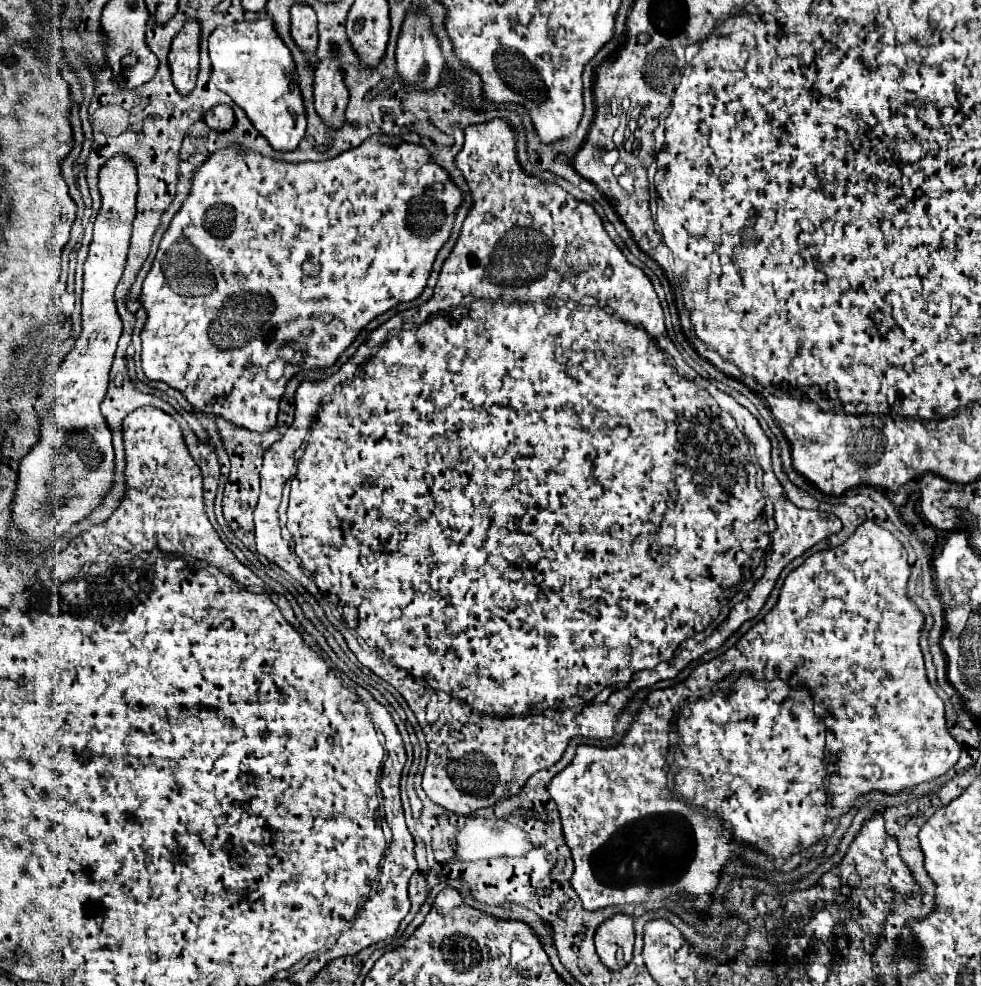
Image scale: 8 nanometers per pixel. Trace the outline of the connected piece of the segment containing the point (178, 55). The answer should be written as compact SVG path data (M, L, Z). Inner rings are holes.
M189 18L189 22L185 22L171 44L169 66L173 74L173 84L177 84L177 90L181 94L189 94L193 90L199 74L199 34L199 22Z

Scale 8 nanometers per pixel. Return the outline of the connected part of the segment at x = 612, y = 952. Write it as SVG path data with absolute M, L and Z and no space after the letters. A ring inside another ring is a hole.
M617 912L605 922L599 924L595 932L595 946L601 962L611 968L619 970L621 964L627 964L633 954L633 918L629 914ZM617 950L623 952L623 960L617 960Z

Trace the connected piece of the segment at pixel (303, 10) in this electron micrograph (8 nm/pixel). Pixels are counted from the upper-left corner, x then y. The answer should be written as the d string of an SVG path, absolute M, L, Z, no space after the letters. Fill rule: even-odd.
M309 4L291 6L291 36L309 54L309 62L315 64L313 50L317 48L317 16Z

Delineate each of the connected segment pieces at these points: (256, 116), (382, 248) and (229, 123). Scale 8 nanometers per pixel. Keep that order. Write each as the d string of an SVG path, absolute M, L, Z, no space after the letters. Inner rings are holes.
M271 18L241 20L241 22L233 22L231 26L215 28L213 34L209 36L209 56L213 66L213 74L211 74L213 84L219 90L227 92L233 98L233 102L245 110L247 118L269 140L269 144L275 150L283 150L283 152L295 150L295 146L299 146L299 142L303 140L305 128L307 128L305 106L303 106L299 82L297 82L297 88L293 86L293 82L297 80L297 66L293 62L291 50L279 38L273 20Z
M373 134L357 148L341 152L325 162L279 162L257 152L243 150L241 146L227 146L213 152L191 176L191 190L181 210L165 230L151 272L143 282L139 296L141 306L147 312L147 322L141 330L143 340L143 372L149 380L159 380L179 390L187 402L211 416L219 416L237 428L253 432L269 432L275 428L279 400L285 392L285 384L301 370L325 370L351 346L357 334L379 314L391 310L397 304L413 302L427 286L437 252L449 240L457 208L463 204L463 192L451 180L449 172L435 164L429 150L421 144L409 144L397 136ZM313 260L319 264L317 272L305 272L305 264Z
M217 104L217 106L213 106L213 110L205 112L203 120L213 130L229 130L235 124L235 116L233 116L233 110L231 110L229 104Z

